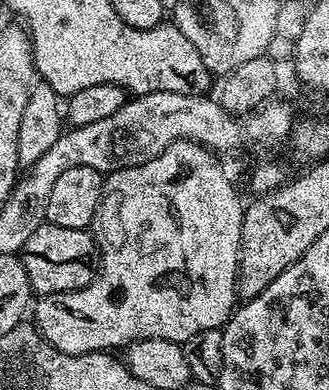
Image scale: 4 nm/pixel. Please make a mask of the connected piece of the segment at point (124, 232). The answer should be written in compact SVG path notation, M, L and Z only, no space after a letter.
M178 140L149 162L106 173L103 198L93 221L100 262L94 282L76 292L39 296L33 304L33 323L54 348L84 356L90 352L123 350L134 340L149 338L183 345L193 334L201 334L201 330L226 324L237 307L235 283L239 277L245 204L239 201L219 160L203 144Z

